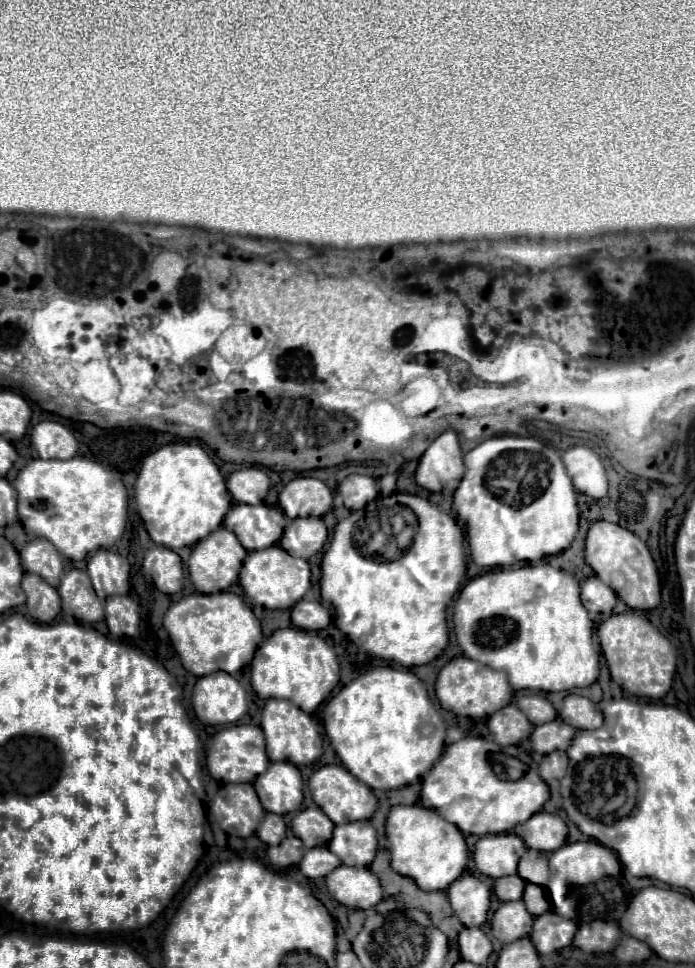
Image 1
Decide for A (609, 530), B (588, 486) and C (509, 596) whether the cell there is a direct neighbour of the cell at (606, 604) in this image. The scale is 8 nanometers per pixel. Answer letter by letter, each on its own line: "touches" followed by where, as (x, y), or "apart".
A: touches (607, 585)
B: apart
C: touches (582, 602)

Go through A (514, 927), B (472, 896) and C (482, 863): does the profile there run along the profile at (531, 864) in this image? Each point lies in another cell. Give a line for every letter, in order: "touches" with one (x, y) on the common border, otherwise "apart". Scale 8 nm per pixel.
A: apart
B: apart
C: touches (519, 859)

